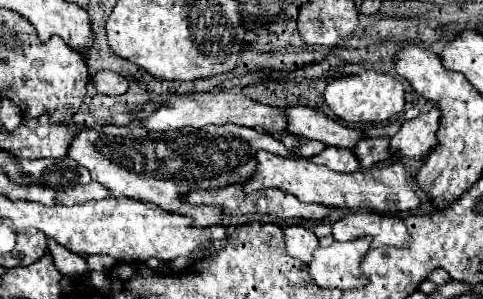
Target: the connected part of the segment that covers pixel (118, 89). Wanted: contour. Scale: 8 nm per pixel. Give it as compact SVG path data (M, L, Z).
M98 71L92 79L96 91L102 95L122 95L128 91L128 79L114 71Z

